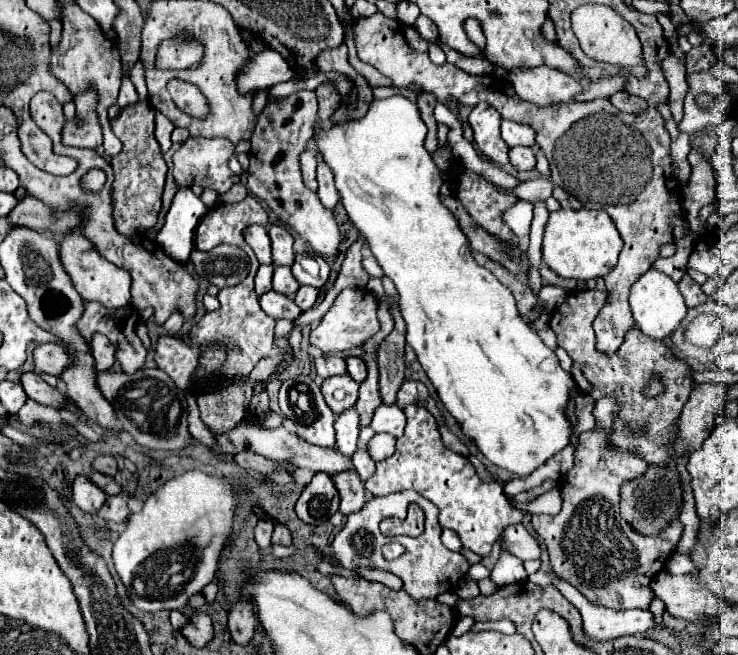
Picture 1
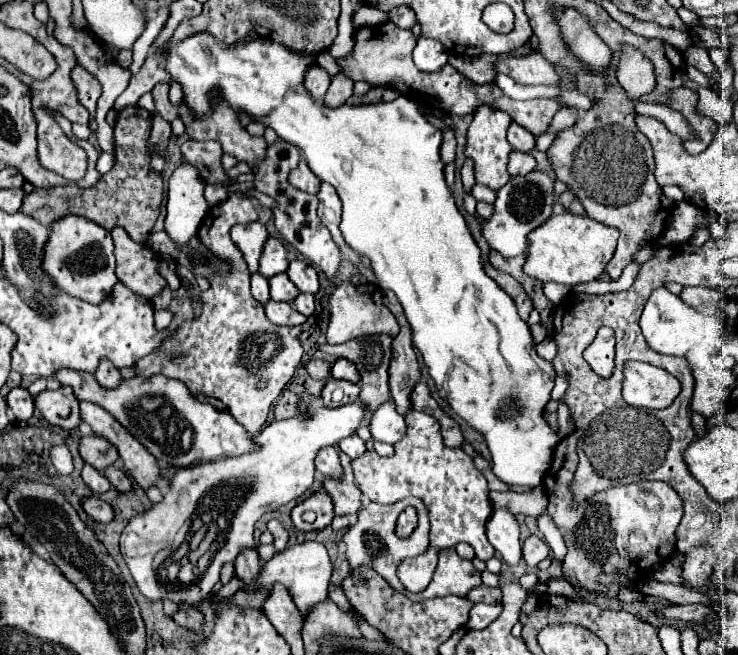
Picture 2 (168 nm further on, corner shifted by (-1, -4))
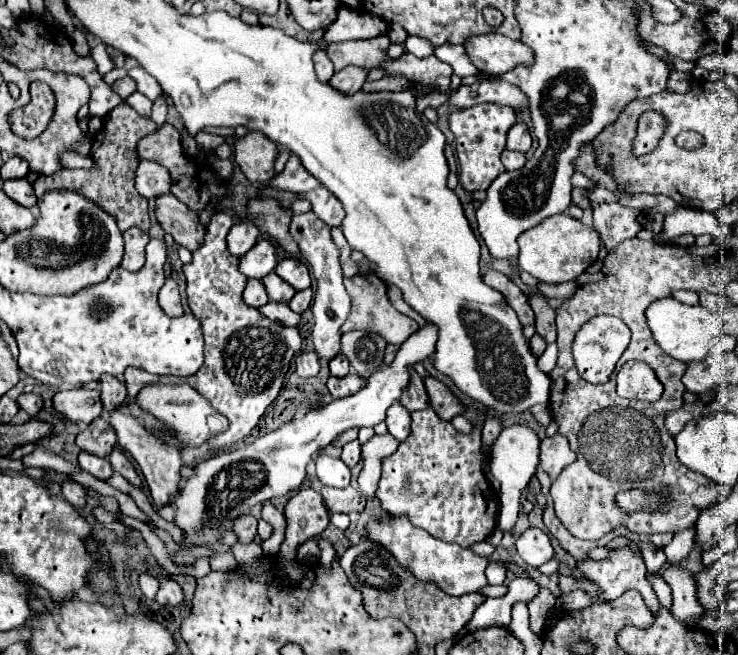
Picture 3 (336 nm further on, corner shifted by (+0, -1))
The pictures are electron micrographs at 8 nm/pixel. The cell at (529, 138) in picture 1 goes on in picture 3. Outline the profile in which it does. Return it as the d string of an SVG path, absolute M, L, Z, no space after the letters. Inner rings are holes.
M515 122L507 132L507 148L517 152L527 152L531 148L531 134L527 130L527 124Z

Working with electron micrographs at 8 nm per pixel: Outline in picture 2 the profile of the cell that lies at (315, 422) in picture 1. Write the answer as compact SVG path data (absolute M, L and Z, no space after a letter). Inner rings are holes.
M324 447L320 449L316 457L316 471L324 475L324 479L342 479L342 465L338 459L338 449L336 447Z

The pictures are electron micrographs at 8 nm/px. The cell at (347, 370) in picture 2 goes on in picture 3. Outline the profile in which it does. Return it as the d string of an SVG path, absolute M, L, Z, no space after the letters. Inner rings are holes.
M337 354L337 356L329 362L329 368L331 368L331 376L343 378L343 376L349 374L349 360L347 360L343 354Z

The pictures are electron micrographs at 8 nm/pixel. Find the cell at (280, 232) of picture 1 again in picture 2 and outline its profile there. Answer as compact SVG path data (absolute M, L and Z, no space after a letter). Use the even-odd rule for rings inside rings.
M268 237L266 243L264 243L264 251L262 251L262 257L260 257L260 267L258 267L258 273L264 275L266 279L278 275L278 273L284 273L288 269L288 261L286 261L286 249L284 245L274 239L274 237Z

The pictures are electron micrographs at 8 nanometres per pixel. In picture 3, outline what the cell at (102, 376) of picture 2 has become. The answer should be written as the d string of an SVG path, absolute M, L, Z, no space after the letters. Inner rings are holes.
M107 374L107 376L101 376L99 384L101 384L101 402L103 402L105 410L115 410L125 402L127 388L125 388L123 380Z

